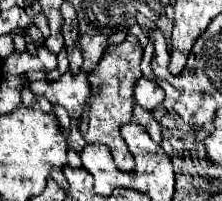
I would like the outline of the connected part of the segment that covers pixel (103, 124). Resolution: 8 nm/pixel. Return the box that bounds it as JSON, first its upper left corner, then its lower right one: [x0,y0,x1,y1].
[80,35,142,173]

